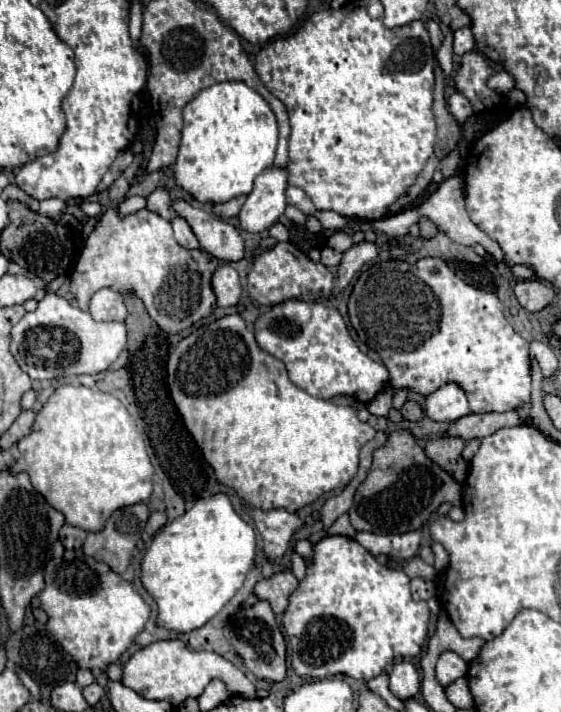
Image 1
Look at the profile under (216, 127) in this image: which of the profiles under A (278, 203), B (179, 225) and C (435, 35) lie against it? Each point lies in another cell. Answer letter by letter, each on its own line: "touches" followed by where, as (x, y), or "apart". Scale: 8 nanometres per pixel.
A: touches (257, 176)
B: apart
C: apart

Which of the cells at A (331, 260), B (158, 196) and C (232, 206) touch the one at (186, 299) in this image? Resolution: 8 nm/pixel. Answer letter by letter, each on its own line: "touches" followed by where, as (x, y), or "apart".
A: apart
B: touches (158, 214)
C: apart

